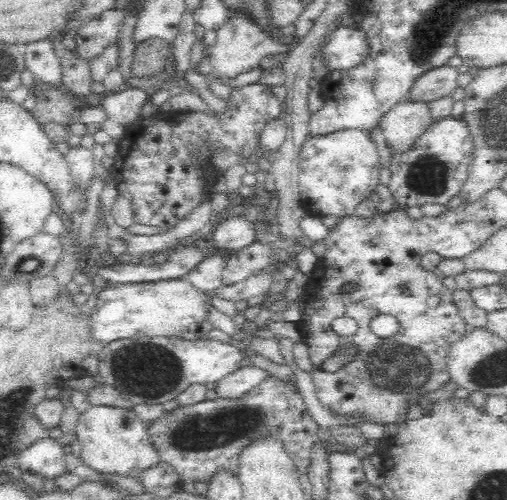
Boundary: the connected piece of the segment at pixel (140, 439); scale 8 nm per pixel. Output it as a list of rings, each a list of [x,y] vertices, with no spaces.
[[[88,406],[79,411],[73,432],[81,451],[80,461],[97,472],[111,472],[124,476],[159,462],[156,452],[152,449],[147,427],[132,408]]]

